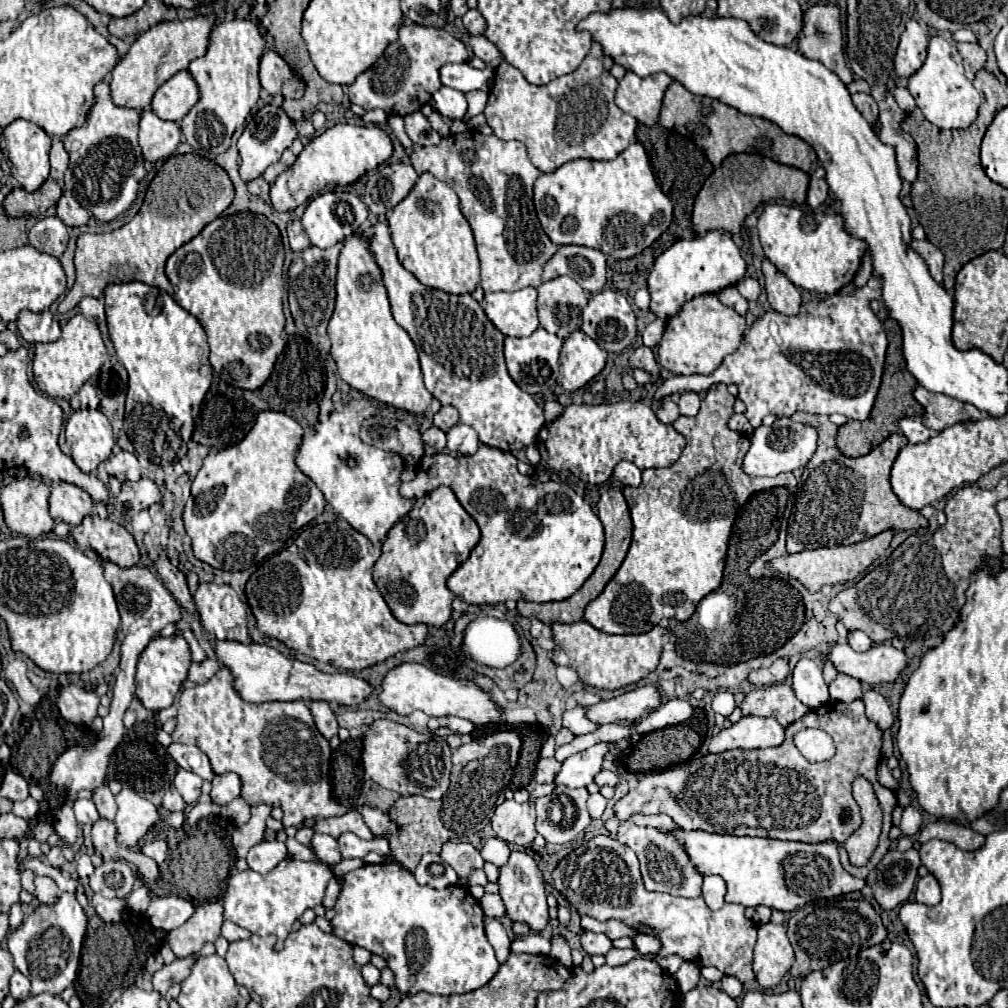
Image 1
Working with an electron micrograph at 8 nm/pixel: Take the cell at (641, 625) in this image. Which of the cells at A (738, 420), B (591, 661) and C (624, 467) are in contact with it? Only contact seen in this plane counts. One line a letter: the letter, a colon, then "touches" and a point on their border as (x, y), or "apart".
A: touches (733, 429)
B: touches (616, 634)
C: touches (640, 482)

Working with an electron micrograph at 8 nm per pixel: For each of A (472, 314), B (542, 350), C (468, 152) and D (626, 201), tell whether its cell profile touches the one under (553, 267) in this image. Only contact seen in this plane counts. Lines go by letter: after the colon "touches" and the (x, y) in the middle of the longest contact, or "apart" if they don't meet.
A: apart
B: apart
C: touches (546, 262)
D: touches (588, 247)

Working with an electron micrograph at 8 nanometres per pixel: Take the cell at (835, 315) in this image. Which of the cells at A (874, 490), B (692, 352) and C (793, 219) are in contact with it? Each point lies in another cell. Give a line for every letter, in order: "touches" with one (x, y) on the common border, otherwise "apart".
A: touches (809, 413)
B: touches (716, 368)
C: touches (829, 294)

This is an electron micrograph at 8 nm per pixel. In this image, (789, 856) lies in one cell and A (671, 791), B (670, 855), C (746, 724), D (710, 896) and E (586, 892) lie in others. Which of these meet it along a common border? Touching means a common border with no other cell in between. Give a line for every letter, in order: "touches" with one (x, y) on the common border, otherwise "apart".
A: touches (783, 840)
B: touches (688, 854)
C: apart
D: touches (722, 879)
E: touches (736, 903)

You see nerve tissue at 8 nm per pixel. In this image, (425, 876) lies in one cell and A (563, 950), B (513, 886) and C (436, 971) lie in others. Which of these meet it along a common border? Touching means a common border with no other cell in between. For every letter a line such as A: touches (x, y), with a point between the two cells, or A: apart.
A: apart
B: apart
C: touches (428, 884)

